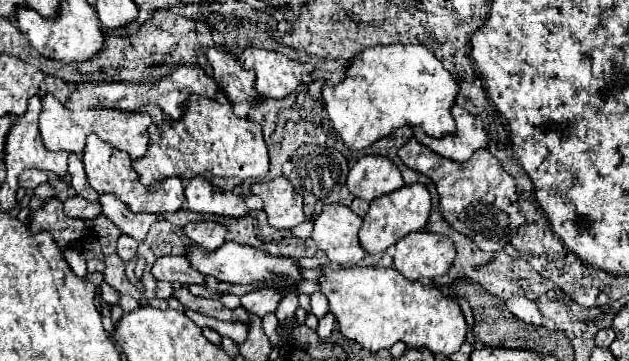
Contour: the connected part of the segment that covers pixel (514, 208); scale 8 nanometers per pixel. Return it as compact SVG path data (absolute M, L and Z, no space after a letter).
M411 138L399 148L399 158L405 166L429 176L439 192L439 212L441 216L461 234L473 238L473 242L487 252L501 250L515 230L525 222L519 216L515 180L503 170L499 160L491 156L485 148L477 150L467 162L451 162L431 152L427 146Z

